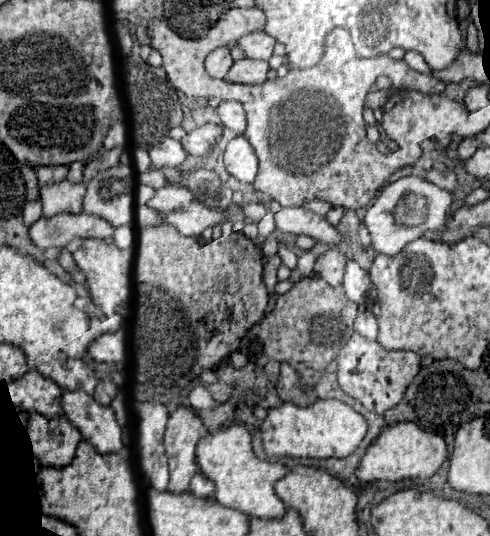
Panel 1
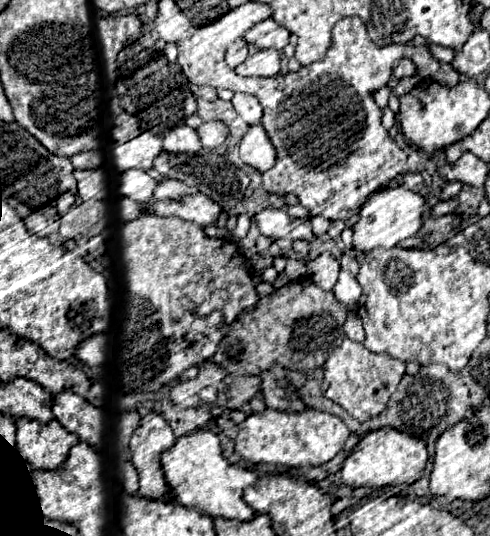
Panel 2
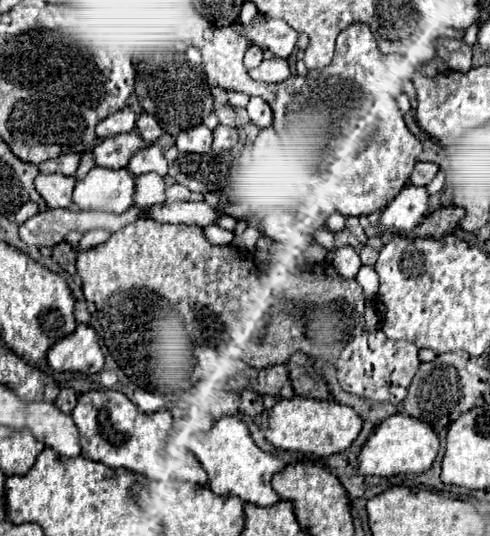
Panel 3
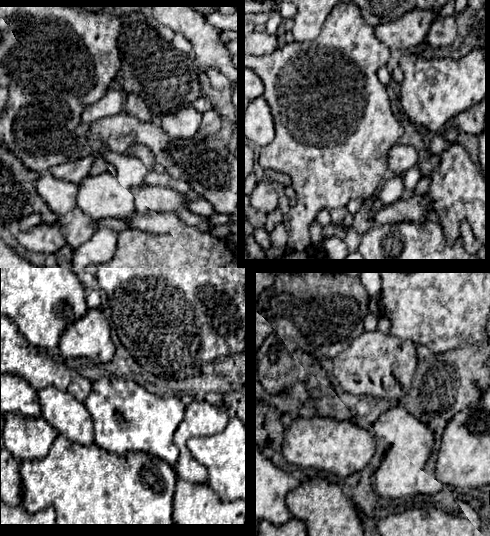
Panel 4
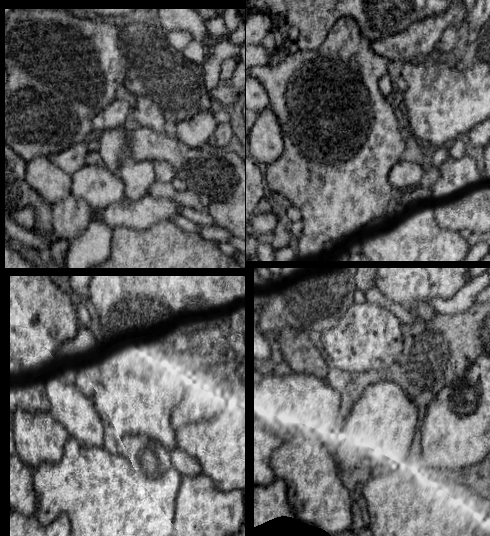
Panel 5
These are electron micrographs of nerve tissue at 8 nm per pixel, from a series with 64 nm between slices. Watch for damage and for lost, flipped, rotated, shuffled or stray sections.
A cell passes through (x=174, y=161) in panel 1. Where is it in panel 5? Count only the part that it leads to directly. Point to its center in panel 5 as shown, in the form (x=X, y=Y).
(x=194, y=132)

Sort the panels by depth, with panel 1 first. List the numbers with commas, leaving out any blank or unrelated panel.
1, 2, 3, 4, 5

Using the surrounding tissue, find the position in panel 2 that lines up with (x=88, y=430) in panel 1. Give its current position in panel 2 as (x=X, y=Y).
(x=83, y=437)

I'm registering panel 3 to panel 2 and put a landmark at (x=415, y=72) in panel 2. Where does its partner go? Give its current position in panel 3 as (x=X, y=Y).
(x=428, y=63)

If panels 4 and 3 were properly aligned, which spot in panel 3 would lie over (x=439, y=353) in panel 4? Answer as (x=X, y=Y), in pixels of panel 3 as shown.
(x=442, y=352)

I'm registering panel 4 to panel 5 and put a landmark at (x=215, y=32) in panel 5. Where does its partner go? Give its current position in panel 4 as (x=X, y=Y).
(x=205, y=22)

